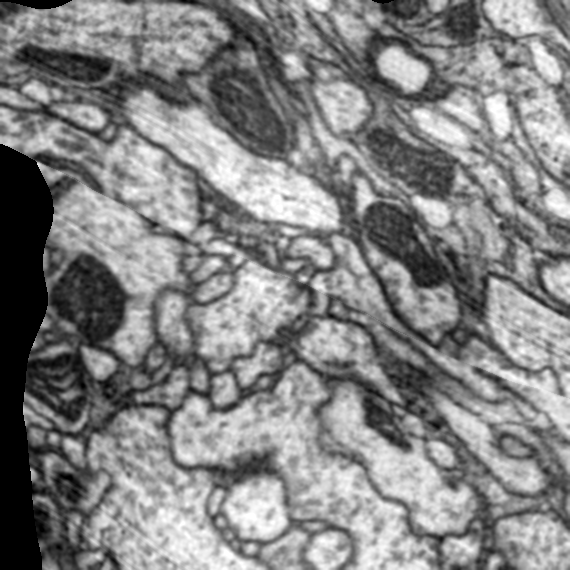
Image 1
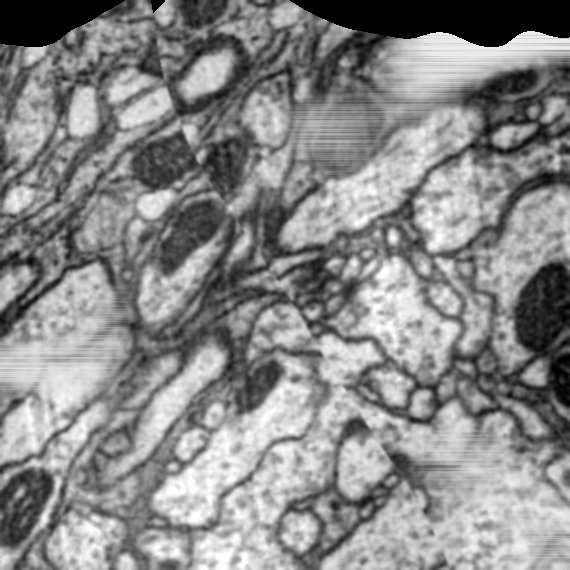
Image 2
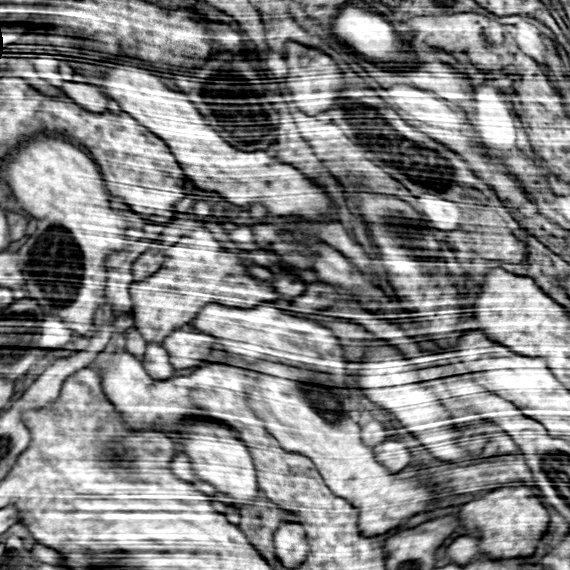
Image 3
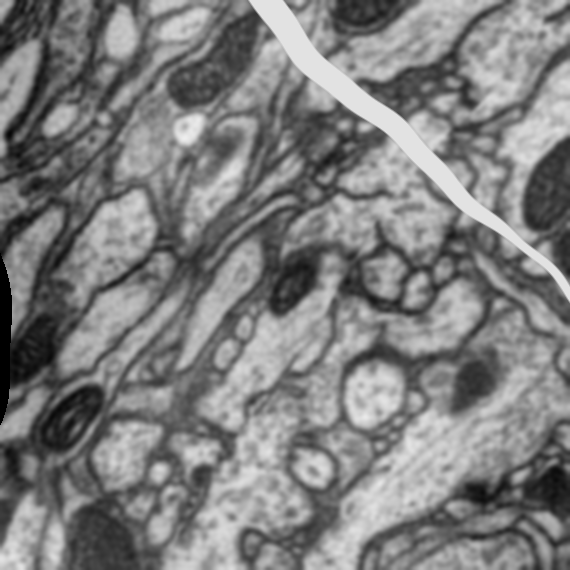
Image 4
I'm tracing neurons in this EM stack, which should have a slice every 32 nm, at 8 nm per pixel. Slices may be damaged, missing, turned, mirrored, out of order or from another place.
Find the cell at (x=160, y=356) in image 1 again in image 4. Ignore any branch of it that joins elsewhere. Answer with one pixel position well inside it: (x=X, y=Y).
(x=485, y=234)

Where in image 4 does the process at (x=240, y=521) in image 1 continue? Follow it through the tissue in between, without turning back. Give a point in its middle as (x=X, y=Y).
(x=372, y=391)

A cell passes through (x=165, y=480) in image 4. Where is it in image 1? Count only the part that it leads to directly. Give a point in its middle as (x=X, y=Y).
(x=495, y=563)

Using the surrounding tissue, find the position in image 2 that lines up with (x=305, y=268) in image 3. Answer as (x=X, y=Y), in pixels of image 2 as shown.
(x=303, y=295)

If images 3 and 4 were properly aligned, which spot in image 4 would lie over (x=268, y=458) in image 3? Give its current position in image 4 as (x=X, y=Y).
(x=325, y=386)

